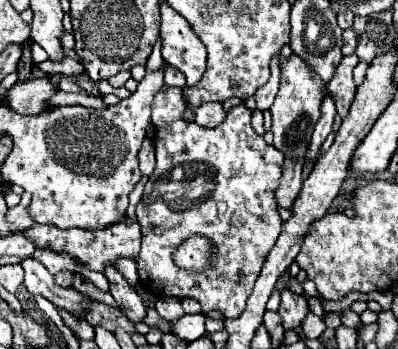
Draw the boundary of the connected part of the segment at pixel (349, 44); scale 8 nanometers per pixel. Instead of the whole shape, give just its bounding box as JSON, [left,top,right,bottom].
[342,28,356,56]

